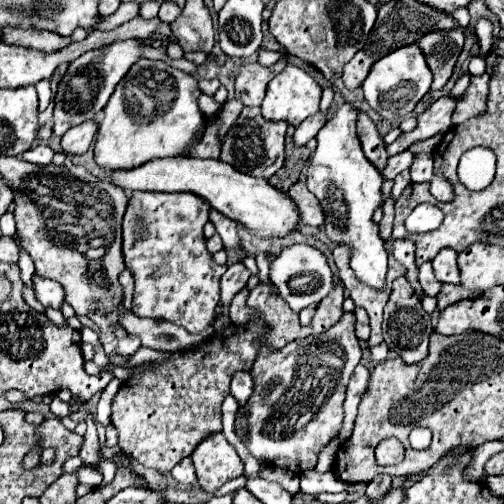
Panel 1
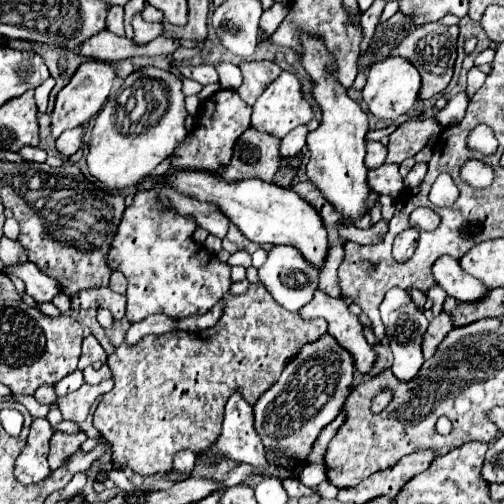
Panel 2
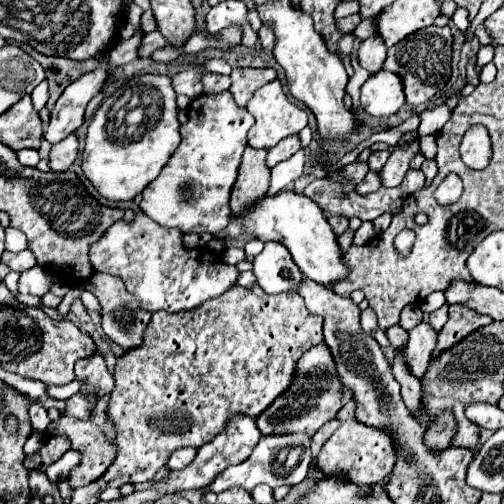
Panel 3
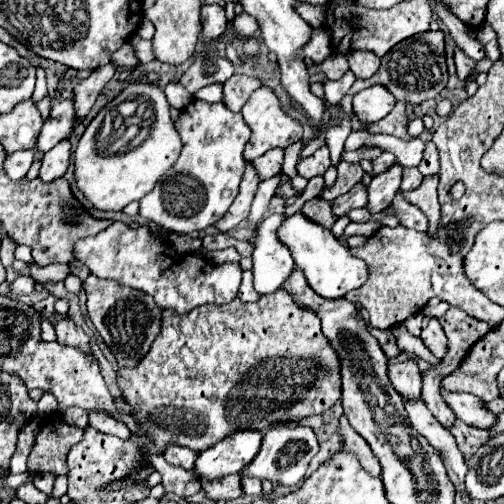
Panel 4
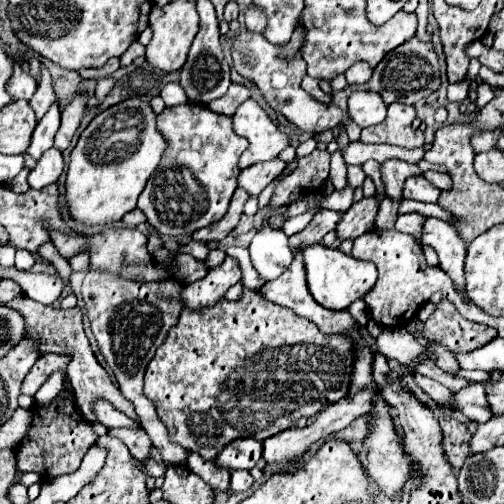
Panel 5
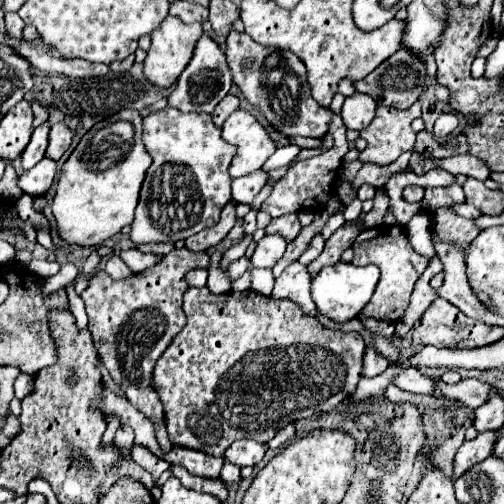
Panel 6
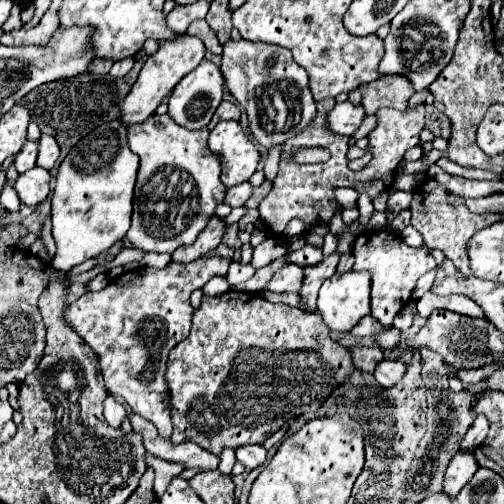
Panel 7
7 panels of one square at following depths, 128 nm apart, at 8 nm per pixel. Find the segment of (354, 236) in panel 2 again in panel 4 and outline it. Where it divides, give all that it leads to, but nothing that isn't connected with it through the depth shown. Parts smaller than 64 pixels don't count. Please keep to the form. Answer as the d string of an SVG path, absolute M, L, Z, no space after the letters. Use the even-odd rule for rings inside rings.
M316 196L312 200L308 200L302 210L300 210L308 220L324 226L324 228L332 228L332 224L336 222L336 218L332 216L330 212L330 204L322 198L322 196Z

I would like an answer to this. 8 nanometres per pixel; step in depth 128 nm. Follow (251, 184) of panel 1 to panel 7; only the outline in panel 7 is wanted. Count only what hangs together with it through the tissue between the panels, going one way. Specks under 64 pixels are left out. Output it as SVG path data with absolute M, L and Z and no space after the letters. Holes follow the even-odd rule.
M346 272L324 280L318 292L318 312L334 332L350 332L370 314L370 274Z

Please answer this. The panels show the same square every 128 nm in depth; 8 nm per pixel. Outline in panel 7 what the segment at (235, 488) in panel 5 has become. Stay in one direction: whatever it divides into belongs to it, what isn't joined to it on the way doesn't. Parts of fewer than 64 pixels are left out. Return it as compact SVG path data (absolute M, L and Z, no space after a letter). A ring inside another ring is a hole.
M224 448L224 452L220 452L220 464L218 464L218 470L222 474L230 474L234 462L236 462L236 456L234 456L234 450L232 448Z

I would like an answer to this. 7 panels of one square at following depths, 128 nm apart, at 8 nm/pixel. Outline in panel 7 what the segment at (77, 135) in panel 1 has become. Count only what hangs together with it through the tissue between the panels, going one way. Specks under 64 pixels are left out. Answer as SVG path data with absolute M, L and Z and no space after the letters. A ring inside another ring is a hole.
M36 166L36 168L20 174L14 188L16 188L18 198L20 198L22 204L26 204L26 206L38 206L40 202L46 200L48 192L50 192L48 182L50 182L48 170Z

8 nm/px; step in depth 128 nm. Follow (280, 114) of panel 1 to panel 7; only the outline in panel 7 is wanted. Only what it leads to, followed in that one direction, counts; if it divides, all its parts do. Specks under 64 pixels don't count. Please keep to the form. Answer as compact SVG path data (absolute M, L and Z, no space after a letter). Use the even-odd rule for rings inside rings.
M228 120L216 124L216 128L210 130L208 146L212 154L220 156L220 180L222 184L226 184L226 188L248 182L248 178L256 172L260 154L256 146L246 138L238 122Z

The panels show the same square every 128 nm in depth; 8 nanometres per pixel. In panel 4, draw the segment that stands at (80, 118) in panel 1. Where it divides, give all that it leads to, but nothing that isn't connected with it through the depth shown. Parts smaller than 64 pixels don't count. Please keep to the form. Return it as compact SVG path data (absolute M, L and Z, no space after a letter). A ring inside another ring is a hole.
M62 100L58 104L52 104L50 116L44 122L38 142L36 142L36 150L40 152L48 152L52 150L60 140L68 138L70 132L74 130L74 104L72 100Z

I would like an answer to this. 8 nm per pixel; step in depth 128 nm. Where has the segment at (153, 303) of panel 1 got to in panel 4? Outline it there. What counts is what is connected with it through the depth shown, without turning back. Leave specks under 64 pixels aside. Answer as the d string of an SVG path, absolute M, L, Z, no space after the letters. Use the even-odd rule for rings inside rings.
M112 222L100 234L78 240L74 256L82 260L94 276L142 290L150 294L160 308L172 308L180 314L188 314L192 308L202 304L228 304L236 298L242 280L238 262L218 266L210 264L202 256L196 258L194 254L178 254L168 242L154 238L146 226L130 228L124 222Z

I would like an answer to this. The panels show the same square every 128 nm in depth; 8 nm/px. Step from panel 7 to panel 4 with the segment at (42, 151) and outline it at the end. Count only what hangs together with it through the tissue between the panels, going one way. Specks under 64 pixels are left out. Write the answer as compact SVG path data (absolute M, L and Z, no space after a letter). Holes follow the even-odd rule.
M106 64L102 68L96 68L86 80L82 80L76 88L74 88L74 108L76 108L76 124L80 120L84 120L92 108L92 104L96 102L100 90L104 88L104 84L108 84L112 80L116 72L114 64Z

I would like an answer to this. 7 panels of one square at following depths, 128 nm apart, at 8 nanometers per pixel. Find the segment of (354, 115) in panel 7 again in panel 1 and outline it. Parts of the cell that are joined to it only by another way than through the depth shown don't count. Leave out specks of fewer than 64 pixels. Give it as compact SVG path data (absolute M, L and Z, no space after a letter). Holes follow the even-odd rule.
M410 44L386 54L382 60L372 64L370 74L364 80L362 88L370 108L376 110L380 116L392 120L398 116L408 116L414 110L414 106L422 100L422 96L430 90L430 84L432 84L432 74L426 66L424 54L416 44Z

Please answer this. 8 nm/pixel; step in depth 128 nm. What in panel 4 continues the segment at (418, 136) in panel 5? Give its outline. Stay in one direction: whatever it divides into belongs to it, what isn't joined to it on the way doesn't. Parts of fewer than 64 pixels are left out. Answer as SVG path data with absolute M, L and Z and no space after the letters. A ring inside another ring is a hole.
M396 102L394 110L386 118L382 118L376 124L366 126L366 132L370 132L370 134L390 134L390 136L396 136L400 140L410 140L406 130L408 130L408 116L406 116L404 102Z

